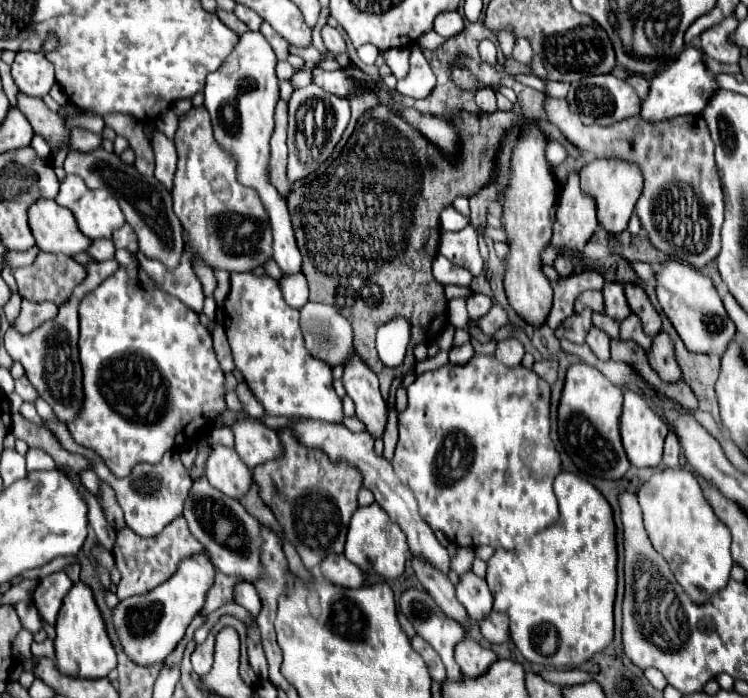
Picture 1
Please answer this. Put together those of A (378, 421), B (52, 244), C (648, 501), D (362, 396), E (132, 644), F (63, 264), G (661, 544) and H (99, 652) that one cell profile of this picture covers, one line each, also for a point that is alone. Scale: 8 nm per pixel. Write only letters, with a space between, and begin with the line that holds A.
A D
B
C G
E
F
H

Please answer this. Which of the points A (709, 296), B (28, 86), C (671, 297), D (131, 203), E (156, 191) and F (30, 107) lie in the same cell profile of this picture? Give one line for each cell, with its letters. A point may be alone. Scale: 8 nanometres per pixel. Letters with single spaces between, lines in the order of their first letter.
A C
B
D E
F

